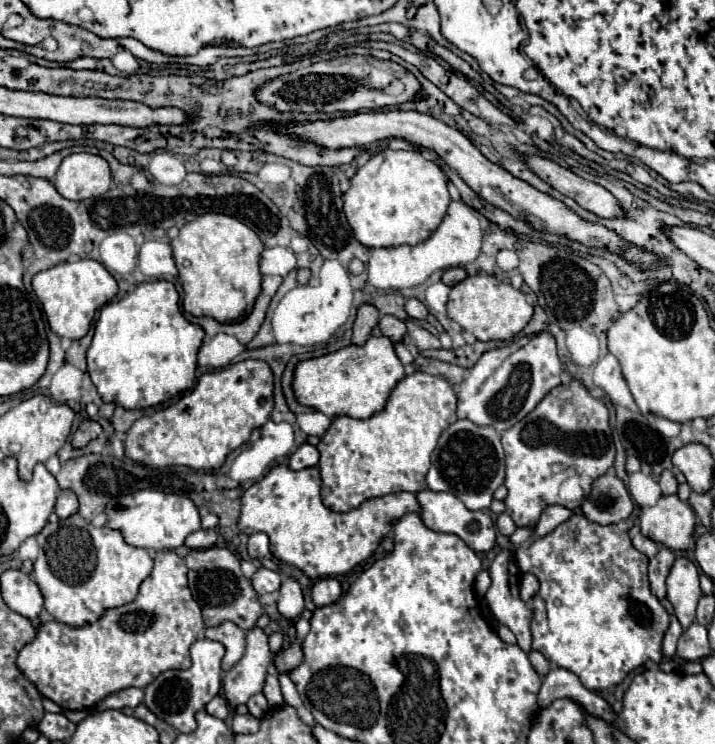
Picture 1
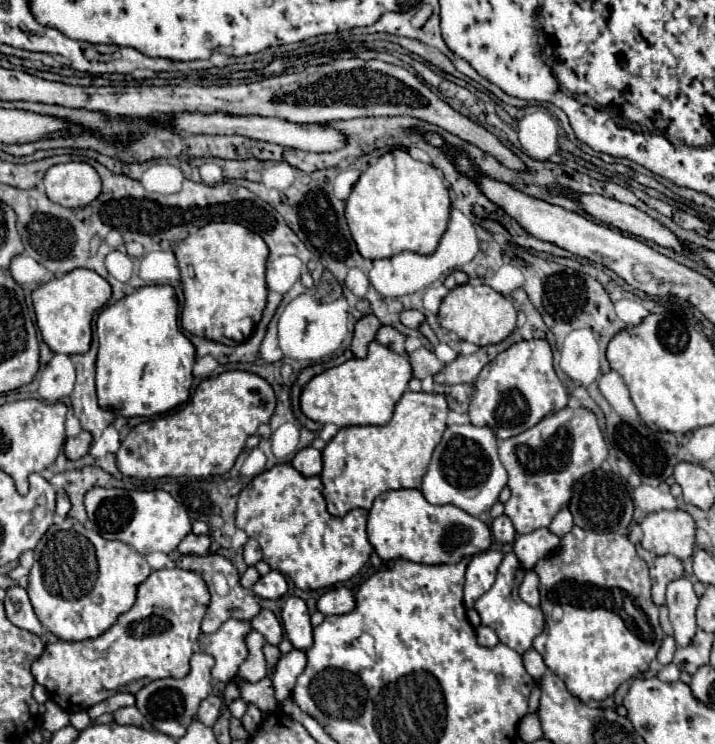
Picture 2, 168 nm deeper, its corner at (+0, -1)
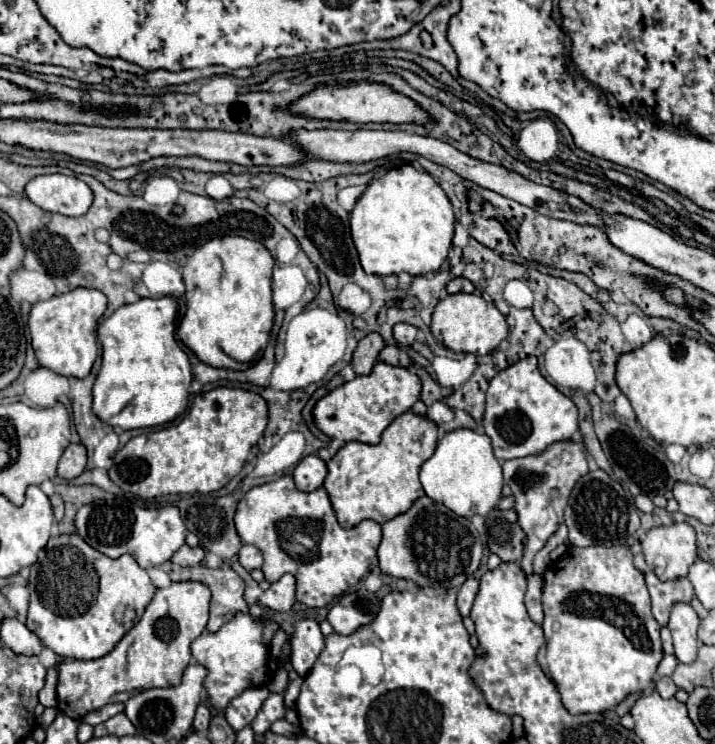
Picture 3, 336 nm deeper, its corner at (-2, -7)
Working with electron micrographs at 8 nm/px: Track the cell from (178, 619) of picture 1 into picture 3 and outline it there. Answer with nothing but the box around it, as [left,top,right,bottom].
[57,583,211,719]

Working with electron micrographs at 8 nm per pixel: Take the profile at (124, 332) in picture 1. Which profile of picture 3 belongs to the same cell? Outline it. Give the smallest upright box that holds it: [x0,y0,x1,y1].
[93,297,193,431]

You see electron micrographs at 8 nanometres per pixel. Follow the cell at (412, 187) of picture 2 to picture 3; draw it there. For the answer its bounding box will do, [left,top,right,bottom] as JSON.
[351,165,455,277]

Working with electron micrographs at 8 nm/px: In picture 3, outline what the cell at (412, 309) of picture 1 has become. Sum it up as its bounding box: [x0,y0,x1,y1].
[393,323,417,345]

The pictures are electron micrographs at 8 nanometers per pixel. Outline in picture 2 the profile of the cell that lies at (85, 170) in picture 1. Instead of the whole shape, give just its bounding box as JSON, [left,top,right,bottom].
[43,161,101,207]

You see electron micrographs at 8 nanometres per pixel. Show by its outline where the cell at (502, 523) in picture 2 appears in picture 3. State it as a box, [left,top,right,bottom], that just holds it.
[487,509,525,563]

